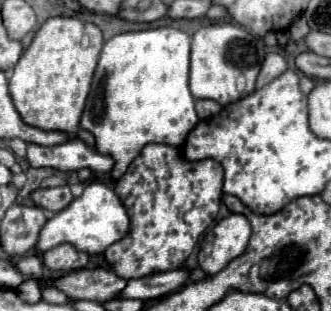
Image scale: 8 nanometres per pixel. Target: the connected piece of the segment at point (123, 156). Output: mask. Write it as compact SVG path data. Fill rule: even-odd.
M162 19L155 22L155 28L123 32L105 42L79 124L83 130L89 130L95 136L97 150L115 160L115 166L111 170L113 180L119 180L119 176L123 176L123 172L129 168L145 144L163 142L169 146L181 146L187 134L199 122L195 100L189 92L189 50L196 27L195 20Z

